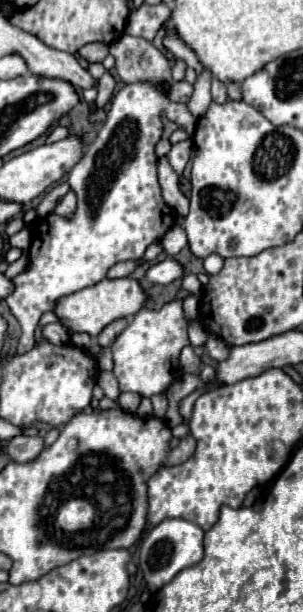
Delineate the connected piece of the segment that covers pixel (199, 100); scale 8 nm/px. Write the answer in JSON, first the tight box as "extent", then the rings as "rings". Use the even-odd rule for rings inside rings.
{"extent":[188,68,214,118],"rings":[[[204,68],[200,72],[196,84],[194,84],[194,94],[192,94],[190,102],[188,102],[188,110],[192,112],[194,118],[200,118],[206,112],[206,108],[210,106],[210,102],[212,102],[212,96],[210,96],[212,78],[214,78],[212,72],[208,68]]]}

